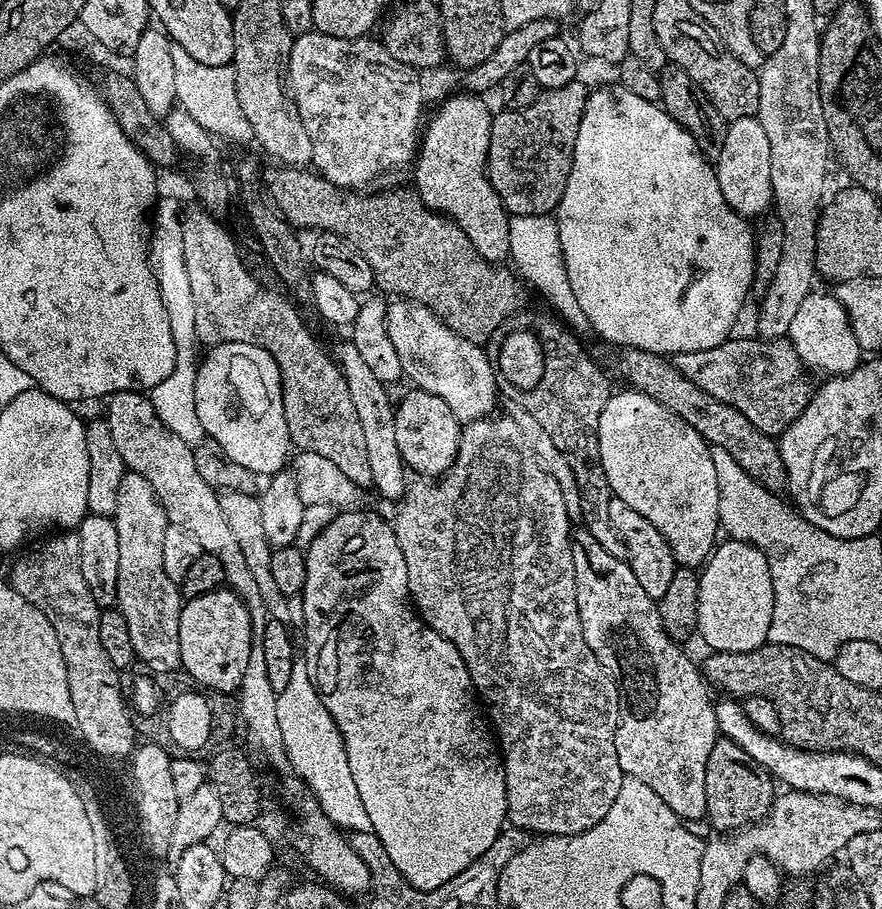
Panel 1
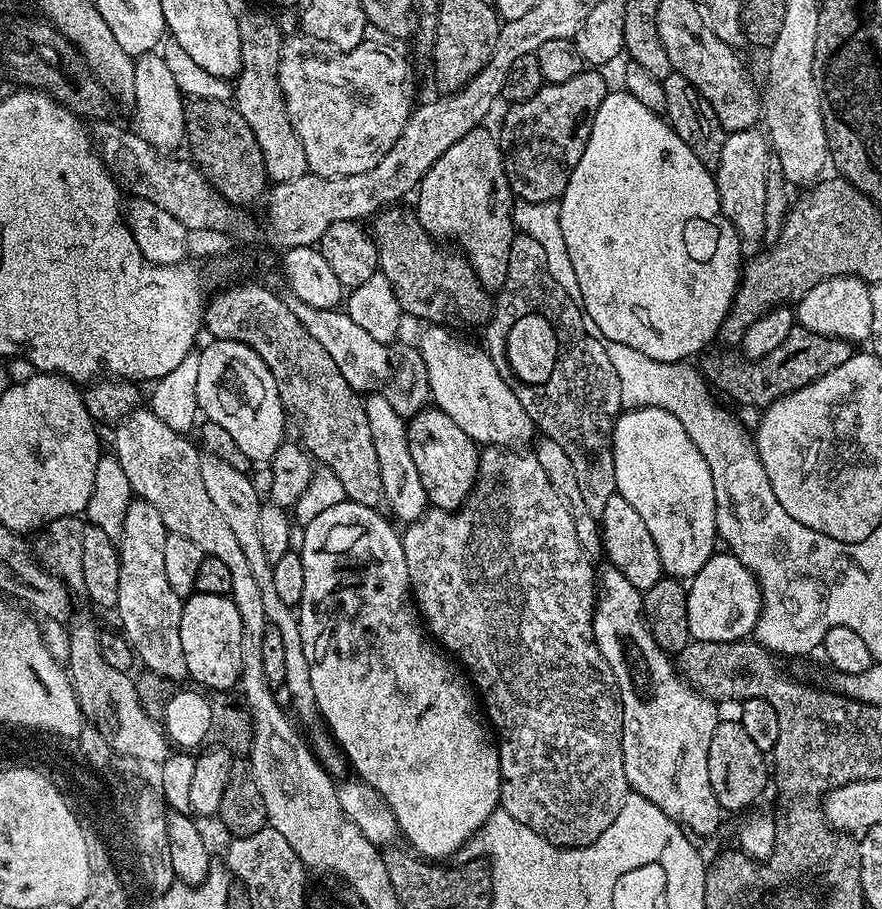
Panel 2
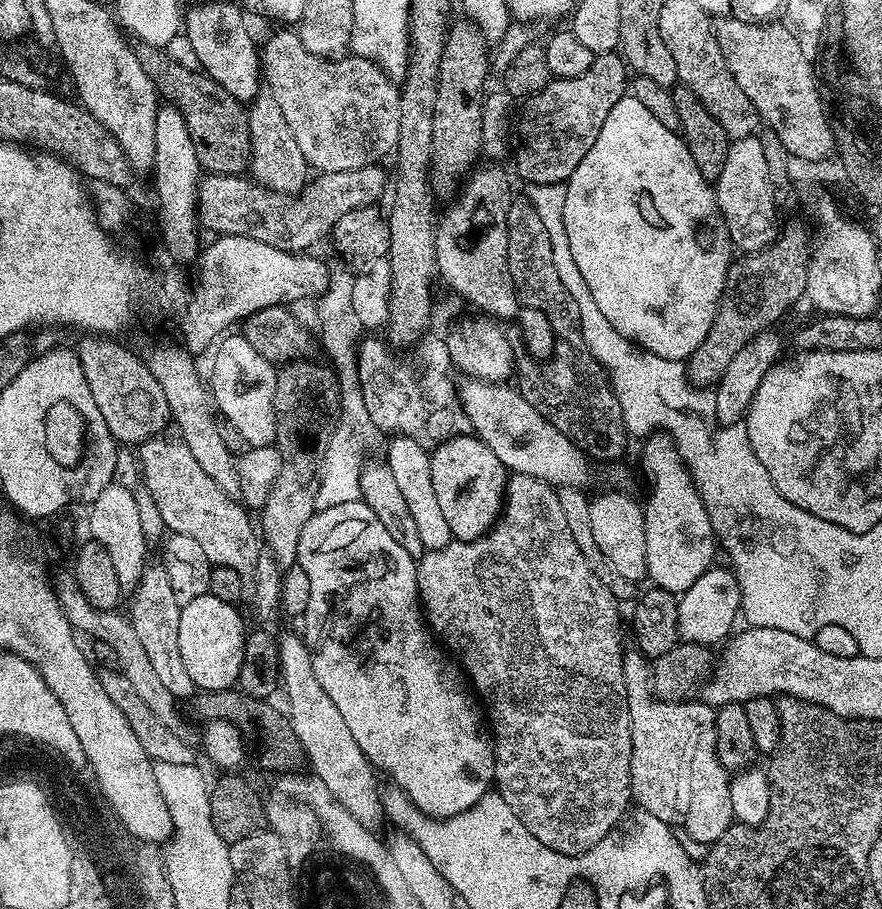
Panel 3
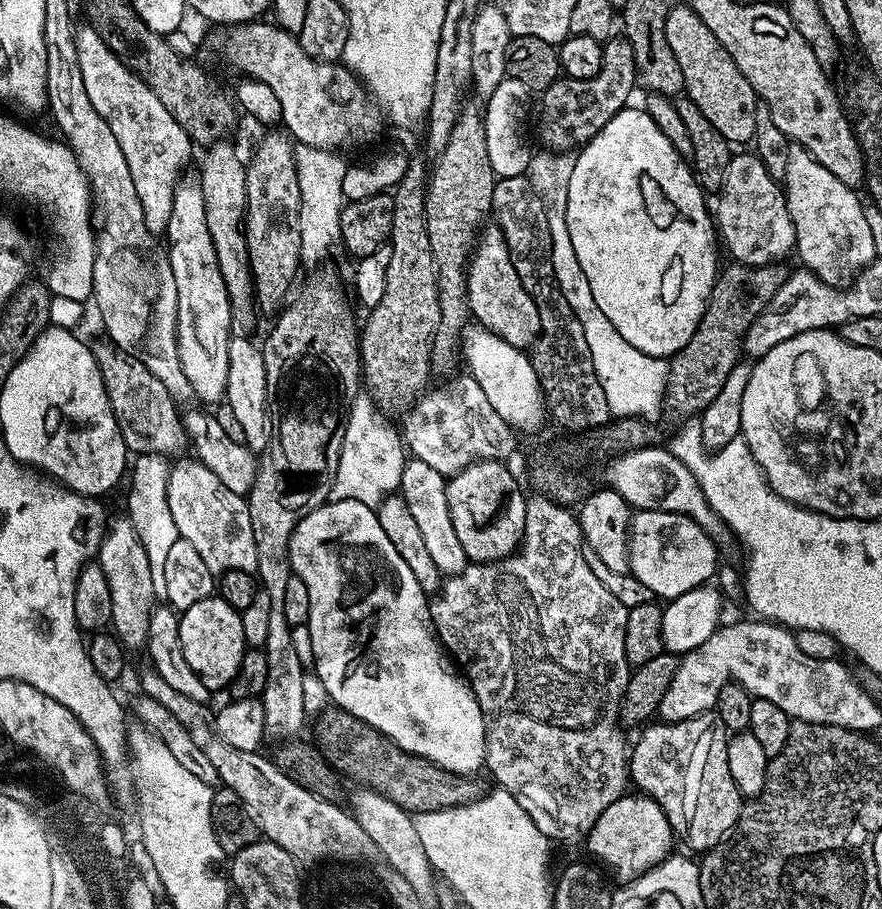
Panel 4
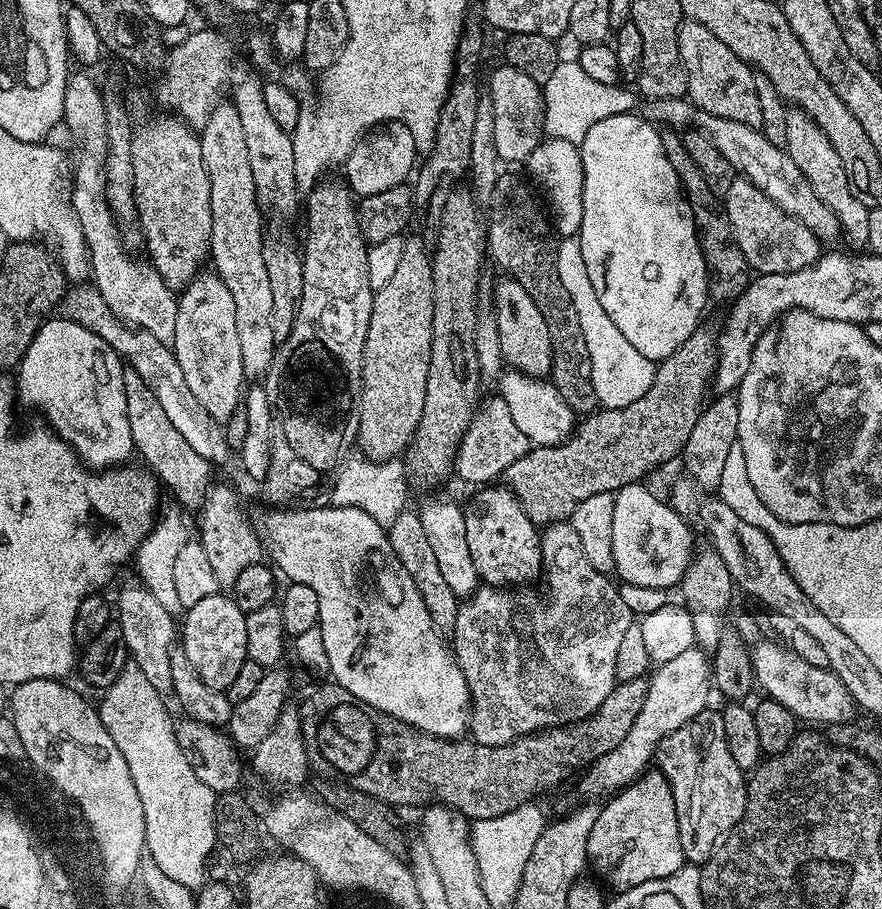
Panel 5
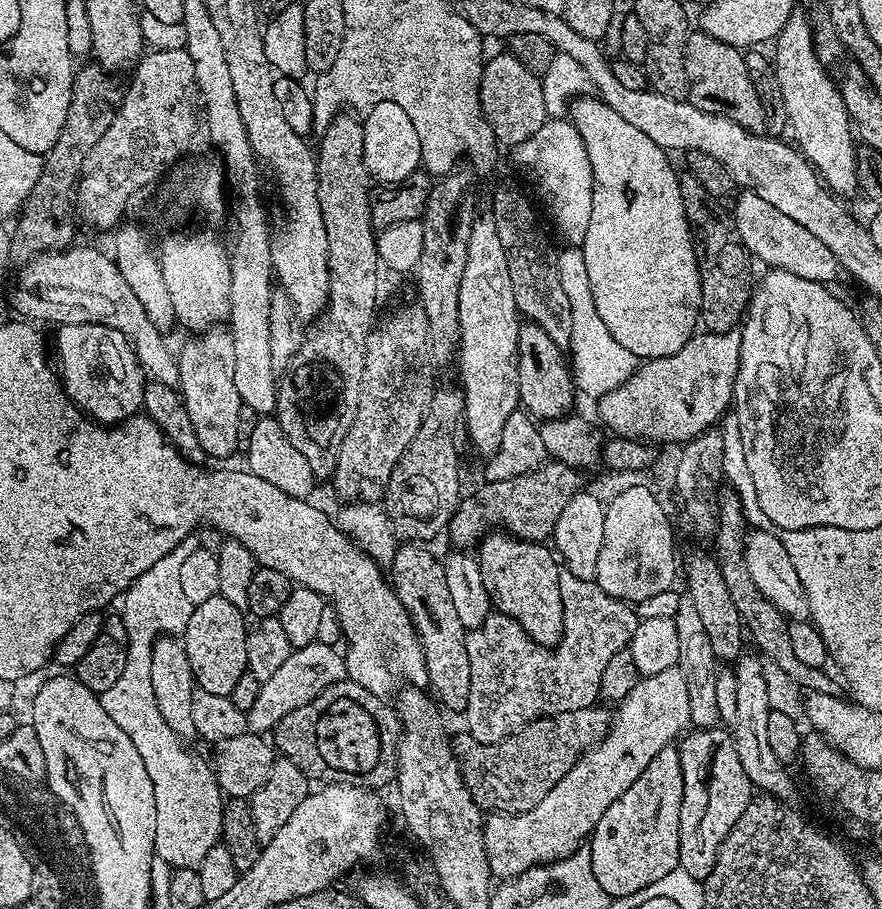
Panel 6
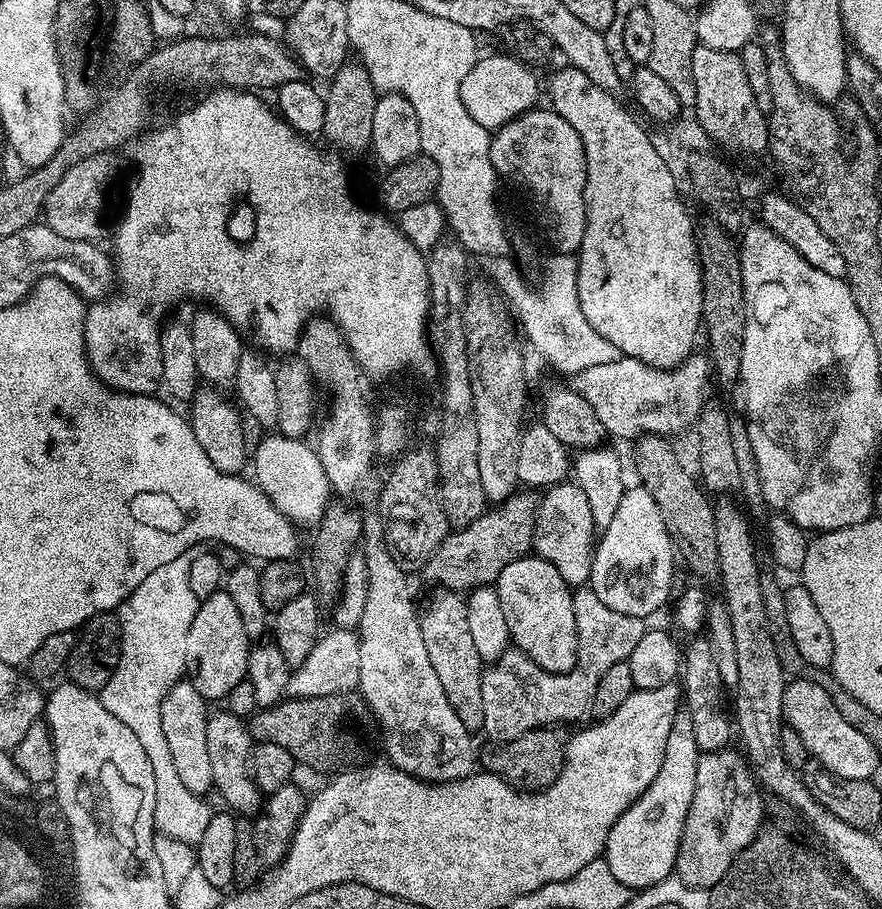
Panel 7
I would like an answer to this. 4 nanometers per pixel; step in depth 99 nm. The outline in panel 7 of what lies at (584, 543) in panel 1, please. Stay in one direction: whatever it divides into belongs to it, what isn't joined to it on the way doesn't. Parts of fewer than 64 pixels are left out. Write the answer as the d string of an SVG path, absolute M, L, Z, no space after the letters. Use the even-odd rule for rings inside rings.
M731 747L701 752L698 758L698 774L694 774L694 802L690 802L690 810L686 814L686 822L682 830L682 838L678 846L675 875L686 886L710 890L730 870L734 858L760 833L765 823L764 800L762 788L757 783L745 757L739 751L732 752Z

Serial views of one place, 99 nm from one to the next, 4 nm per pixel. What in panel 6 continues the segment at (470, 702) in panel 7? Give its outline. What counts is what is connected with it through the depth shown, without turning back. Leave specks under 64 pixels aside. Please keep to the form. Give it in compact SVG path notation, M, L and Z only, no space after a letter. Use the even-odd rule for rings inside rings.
M401 543L390 567L390 583L406 606L416 633L420 635L428 684L435 699L441 705L444 703L450 711L463 713L470 698L470 654L466 652L466 630L462 626L462 618L458 618L450 586L446 586L443 563L438 556L436 560L435 554L423 543Z

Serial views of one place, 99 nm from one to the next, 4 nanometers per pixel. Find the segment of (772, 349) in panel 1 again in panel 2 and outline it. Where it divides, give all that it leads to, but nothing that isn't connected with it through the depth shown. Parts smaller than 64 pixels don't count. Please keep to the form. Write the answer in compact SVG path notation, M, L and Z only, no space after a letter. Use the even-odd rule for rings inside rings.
M799 326L793 327L792 332L786 334L786 339L775 350L770 350L770 354L757 360L750 360L736 350L724 351L728 352L709 351L703 357L704 379L717 393L725 392L730 399L757 410L763 410L778 398L812 384L822 378L822 374L830 374L834 366L842 366L842 362L854 354L853 345L849 341L839 340L836 336L814 334Z

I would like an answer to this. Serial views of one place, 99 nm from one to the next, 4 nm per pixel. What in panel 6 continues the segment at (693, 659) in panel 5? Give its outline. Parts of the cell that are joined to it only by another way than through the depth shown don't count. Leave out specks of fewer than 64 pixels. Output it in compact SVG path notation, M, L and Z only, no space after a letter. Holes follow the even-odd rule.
M679 667L662 670L662 674L645 676L638 682L638 686L634 686L634 690L630 690L630 694L626 694L624 700L619 701L617 708L620 709L615 709L612 729L606 738L592 745L572 767L570 774L566 774L566 778L562 778L562 782L558 782L558 786L554 786L554 790L550 790L550 794L546 794L546 798L534 806L534 810L515 814L493 811L485 819L484 849L488 855L488 869L492 871L493 877L501 881L511 880L531 867L564 859L574 854L591 837L602 814L606 814L606 810L610 810L610 806L614 806L614 802L618 802L618 798L622 798L622 794L626 794L634 782L638 782L638 774L650 766L654 754L658 754L662 746L673 743L689 727L690 693L686 690L686 678Z

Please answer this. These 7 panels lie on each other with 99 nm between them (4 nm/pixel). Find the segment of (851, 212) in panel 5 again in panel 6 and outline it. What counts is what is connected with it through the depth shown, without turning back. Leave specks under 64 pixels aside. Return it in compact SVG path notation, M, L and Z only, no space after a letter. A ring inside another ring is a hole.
M796 10L774 39L774 46L778 86L782 90L782 102L786 106L788 128L790 136L792 132L791 139L795 147L810 161L829 192L840 198L857 195L857 145L854 143L852 121L848 119L846 106L842 102L842 94L836 88L835 80L816 53L812 20Z

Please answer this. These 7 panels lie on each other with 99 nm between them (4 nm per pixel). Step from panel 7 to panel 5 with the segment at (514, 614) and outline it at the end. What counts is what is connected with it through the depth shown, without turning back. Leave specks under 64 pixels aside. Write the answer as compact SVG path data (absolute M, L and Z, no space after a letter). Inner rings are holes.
M484 486L472 496L469 504L463 505L466 518L466 542L470 545L470 558L474 558L474 570L480 575L485 585L497 588L509 586L528 586L532 579L539 577L542 572L542 554L540 553L541 529L522 510L522 506L516 501L515 496L507 487Z

